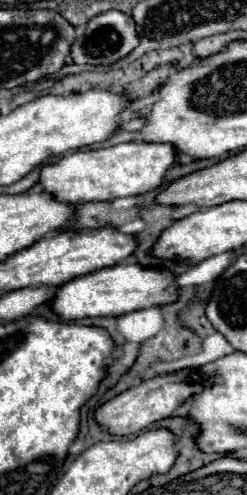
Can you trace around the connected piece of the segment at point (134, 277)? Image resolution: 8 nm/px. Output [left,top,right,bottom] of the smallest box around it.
[50,264,178,320]

